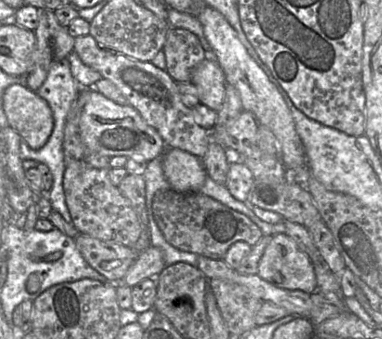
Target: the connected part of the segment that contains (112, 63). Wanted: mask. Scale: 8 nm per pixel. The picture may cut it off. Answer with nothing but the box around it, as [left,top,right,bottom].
[74,35,211,159]

